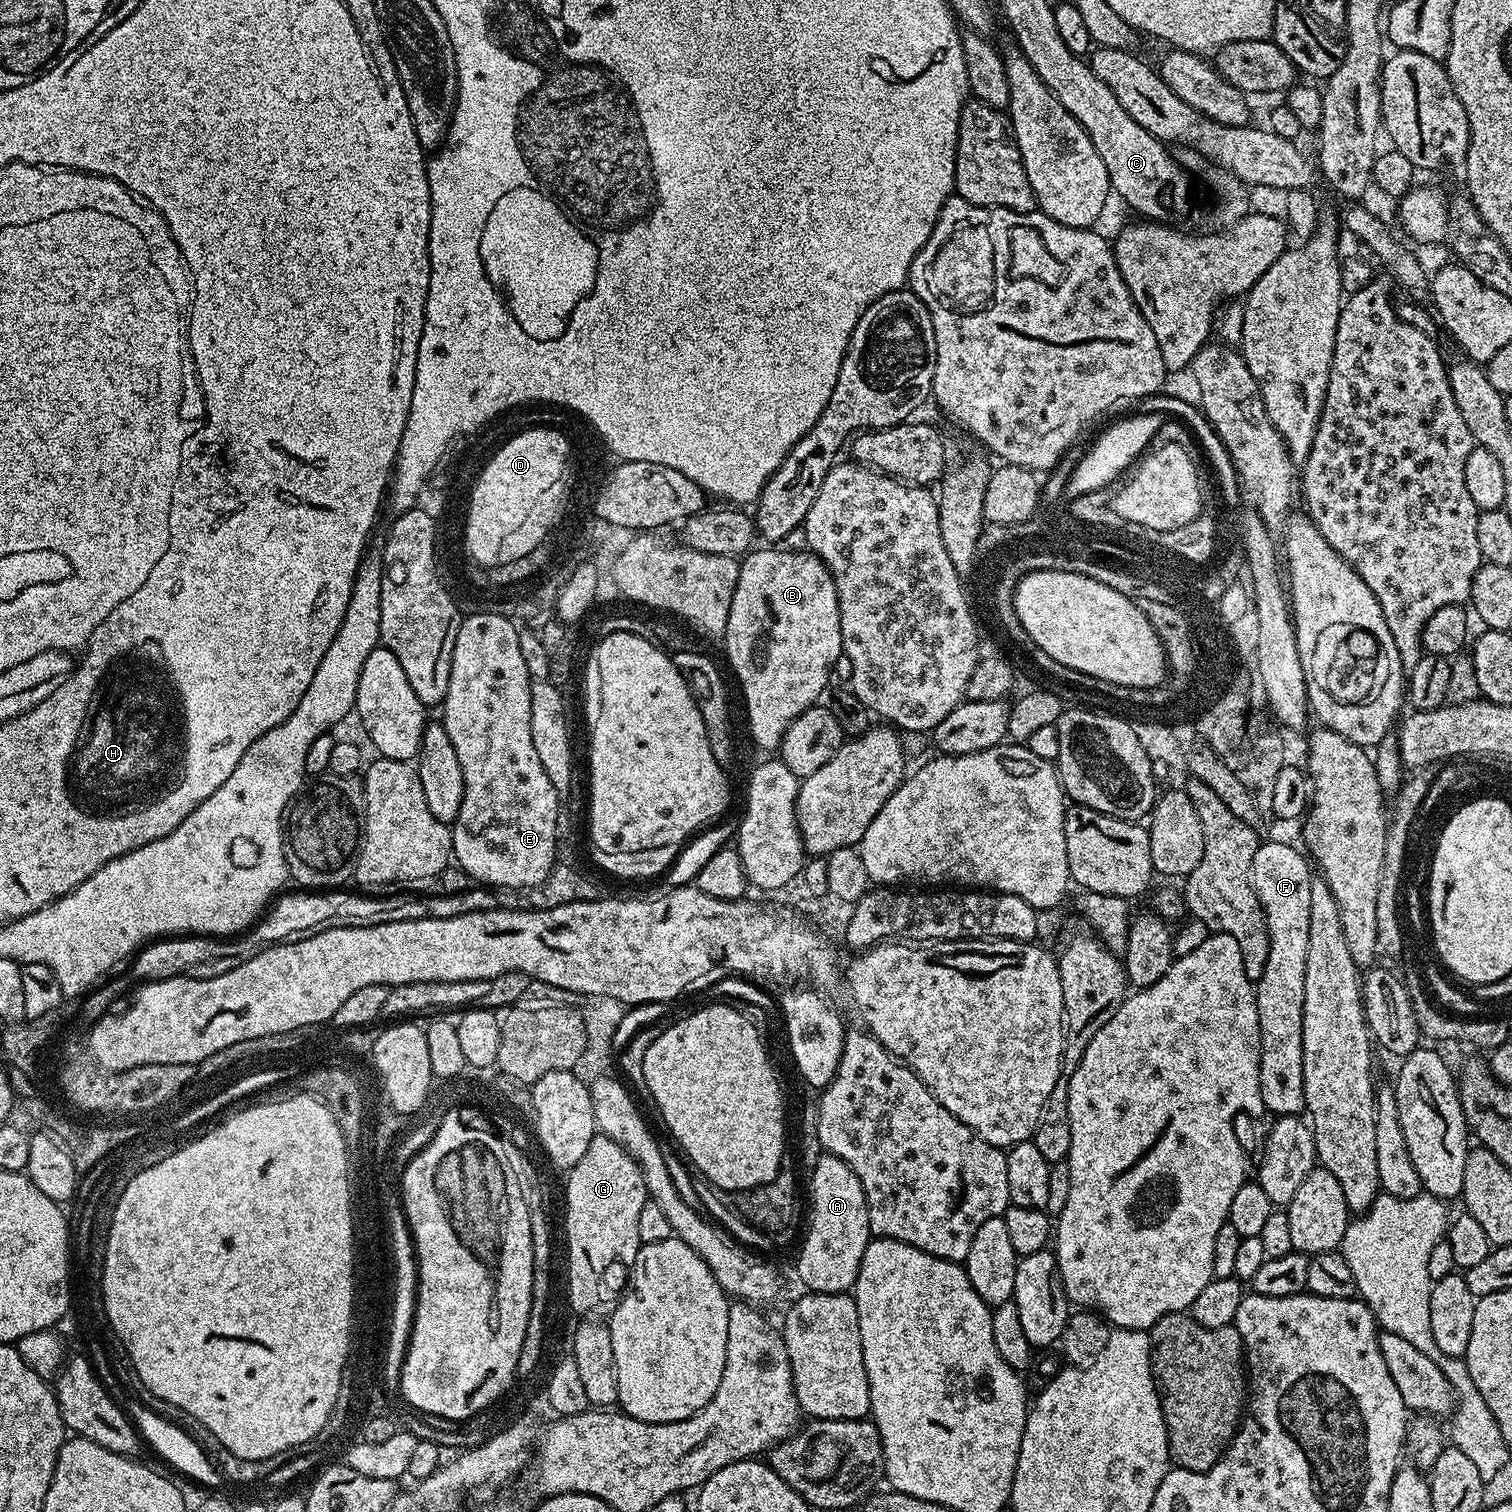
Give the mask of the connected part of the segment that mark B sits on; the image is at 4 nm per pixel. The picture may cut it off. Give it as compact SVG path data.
M780 546L760 547L739 561L738 586L730 602L730 618L726 622L722 643L728 651L728 664L744 691L748 728L752 731L753 742L760 748L776 750L790 722L813 707L819 701L816 699L823 694L828 675L836 659L842 656L842 630L838 590L828 567L807 550L789 552Z

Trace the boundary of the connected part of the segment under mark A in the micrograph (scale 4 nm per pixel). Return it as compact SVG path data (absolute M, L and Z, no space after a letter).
M821 1155L820 1159L811 1165L810 1172L812 1225L804 1236L800 1257L796 1260L796 1272L807 1291L847 1293L858 1278L862 1254L870 1239L870 1205L862 1190L862 1182L858 1182L854 1170L850 1170L850 1166L838 1157Z

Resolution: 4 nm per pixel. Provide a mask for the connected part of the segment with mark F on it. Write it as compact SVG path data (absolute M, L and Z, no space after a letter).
M1272 840L1261 843L1260 848L1254 854L1252 863L1252 889L1258 894L1258 902L1264 911L1266 926L1270 934L1270 954L1266 958L1266 966L1262 970L1259 980L1255 981L1256 1001L1258 1002L1258 1022L1260 1023L1260 1041L1262 1050L1260 1051L1260 1093L1265 1109L1270 1113L1276 1112L1277 1117L1294 1116L1305 1111L1304 1107L1304 1079L1302 1078L1302 1002L1304 1001L1304 983L1306 982L1306 950L1310 942L1310 886L1314 879L1313 869L1310 867L1310 860L1303 851L1291 848L1288 844L1283 844L1280 840Z

